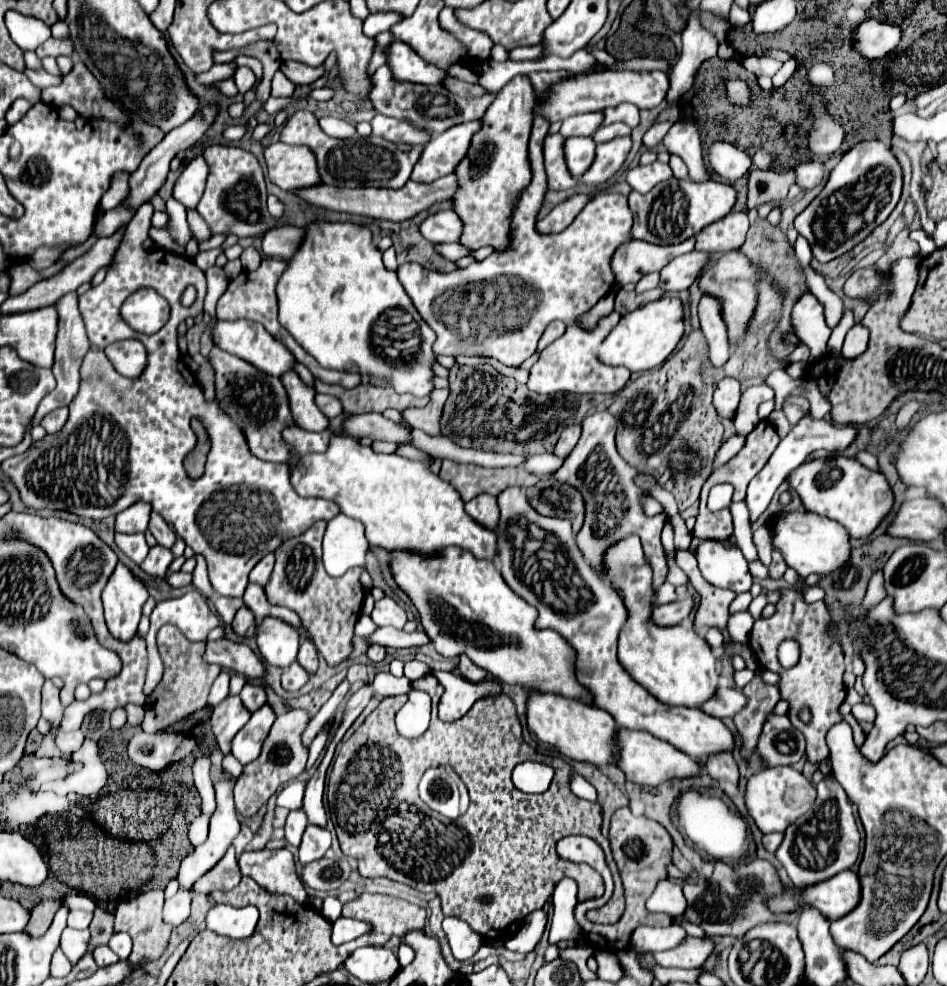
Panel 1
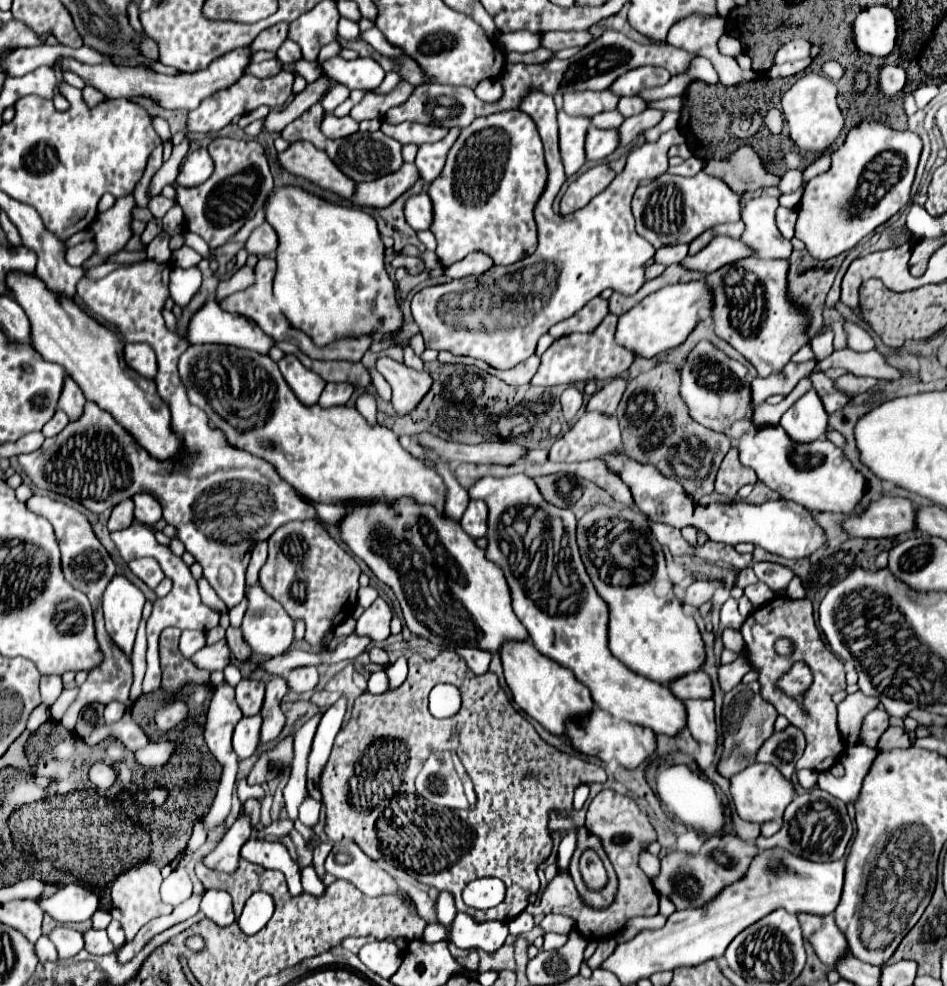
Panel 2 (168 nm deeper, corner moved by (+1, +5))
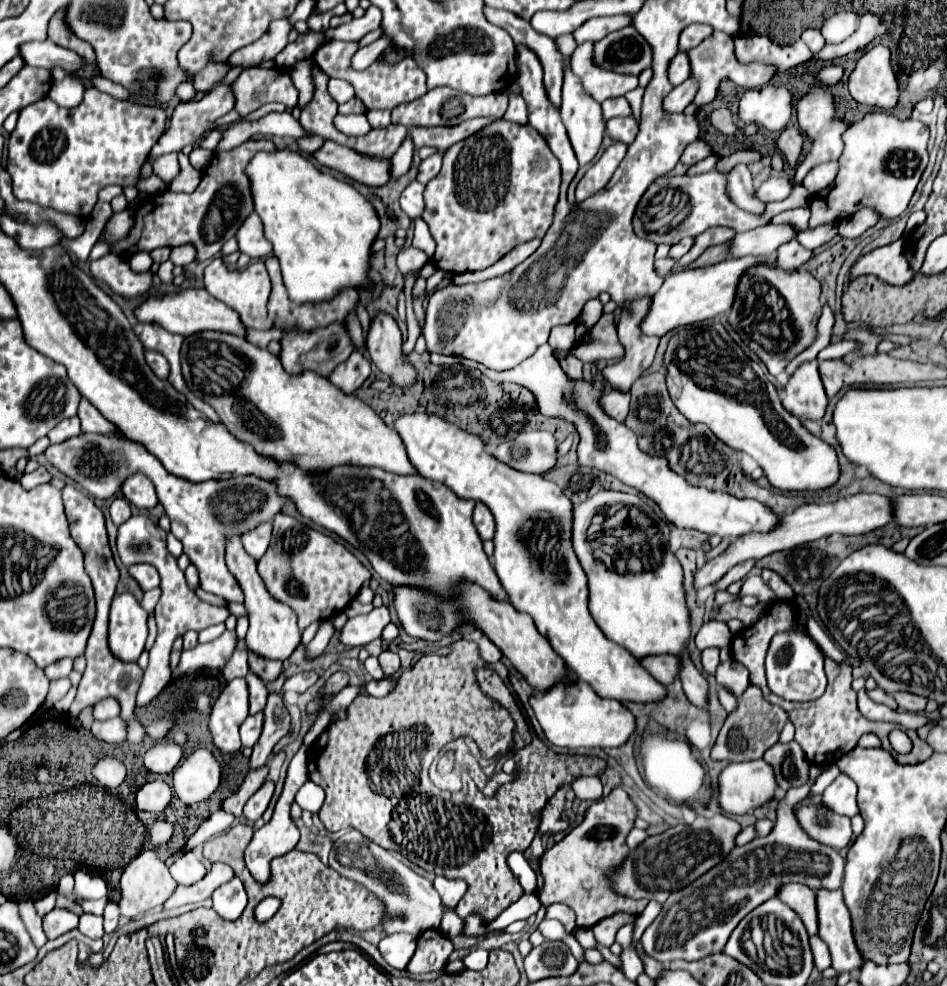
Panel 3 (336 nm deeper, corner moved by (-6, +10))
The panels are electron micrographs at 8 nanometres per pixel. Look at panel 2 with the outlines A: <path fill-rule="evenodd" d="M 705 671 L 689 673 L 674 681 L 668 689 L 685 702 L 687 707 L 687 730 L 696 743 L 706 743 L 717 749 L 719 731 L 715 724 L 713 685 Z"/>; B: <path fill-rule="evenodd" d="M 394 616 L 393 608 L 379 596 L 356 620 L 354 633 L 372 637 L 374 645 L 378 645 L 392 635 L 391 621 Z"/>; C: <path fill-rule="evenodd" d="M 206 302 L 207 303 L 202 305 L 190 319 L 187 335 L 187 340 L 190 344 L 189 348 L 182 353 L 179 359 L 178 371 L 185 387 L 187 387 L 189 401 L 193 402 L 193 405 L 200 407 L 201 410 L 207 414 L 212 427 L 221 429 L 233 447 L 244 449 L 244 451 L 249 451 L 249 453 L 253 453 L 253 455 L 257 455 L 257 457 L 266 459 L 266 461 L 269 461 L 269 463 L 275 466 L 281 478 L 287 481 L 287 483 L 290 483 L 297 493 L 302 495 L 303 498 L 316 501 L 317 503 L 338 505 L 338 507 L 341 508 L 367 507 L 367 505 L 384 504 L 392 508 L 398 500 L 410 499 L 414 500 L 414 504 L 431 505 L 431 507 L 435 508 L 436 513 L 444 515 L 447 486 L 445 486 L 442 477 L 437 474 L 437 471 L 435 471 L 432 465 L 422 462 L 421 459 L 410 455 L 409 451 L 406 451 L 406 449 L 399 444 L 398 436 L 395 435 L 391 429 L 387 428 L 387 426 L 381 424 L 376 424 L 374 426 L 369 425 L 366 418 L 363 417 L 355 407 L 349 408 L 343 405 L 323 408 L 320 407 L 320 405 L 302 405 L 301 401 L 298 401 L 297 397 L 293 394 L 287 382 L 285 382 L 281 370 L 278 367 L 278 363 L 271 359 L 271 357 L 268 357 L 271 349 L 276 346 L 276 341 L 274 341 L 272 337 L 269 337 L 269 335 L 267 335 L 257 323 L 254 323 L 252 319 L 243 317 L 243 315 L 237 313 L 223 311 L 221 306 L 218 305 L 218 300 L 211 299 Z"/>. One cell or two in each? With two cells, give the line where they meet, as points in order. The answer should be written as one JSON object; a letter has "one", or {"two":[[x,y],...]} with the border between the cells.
{"A":{"two":[[711,700],[696,698],[684,701]]},"B":"one","C":{"two":[[190,344],[227,344],[250,349],[267,356]]}}

